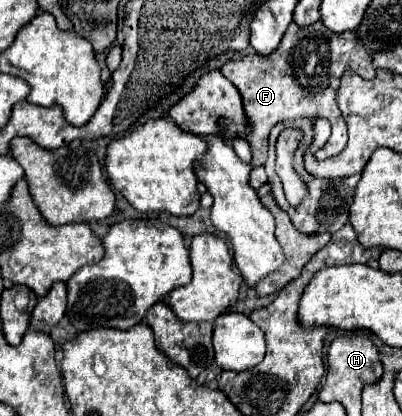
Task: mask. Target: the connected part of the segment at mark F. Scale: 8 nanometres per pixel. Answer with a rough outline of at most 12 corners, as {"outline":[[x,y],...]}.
{"outline":[[291,24],[269,56],[221,66],[243,98],[253,168],[269,130],[321,116],[331,138],[345,148],[339,78],[375,76],[353,32]]}

